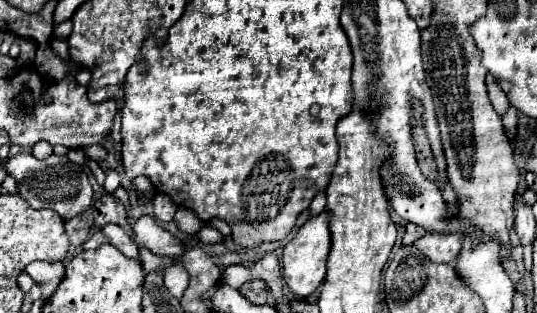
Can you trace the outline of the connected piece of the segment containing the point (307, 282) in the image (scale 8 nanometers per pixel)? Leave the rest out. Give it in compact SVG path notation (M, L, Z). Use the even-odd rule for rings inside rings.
M322 213L318 217L310 217L298 229L298 235L284 247L282 279L294 295L308 297L310 293L314 293L320 287L320 283L324 281L324 273L326 273L328 251L330 251L330 227L328 227L328 215Z

